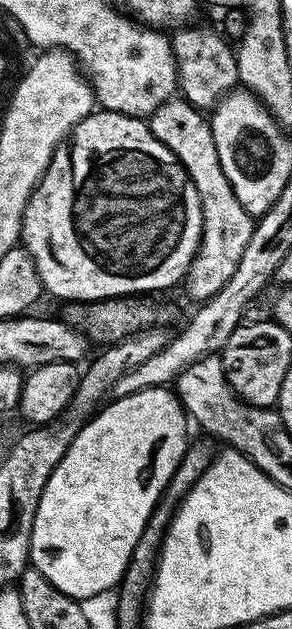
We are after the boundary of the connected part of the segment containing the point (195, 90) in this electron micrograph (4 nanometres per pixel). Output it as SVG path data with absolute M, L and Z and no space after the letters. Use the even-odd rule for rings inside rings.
M187 25L172 35L174 60L178 62L178 85L181 98L187 103L199 109L210 109L239 86L238 56L221 34L218 36L210 27L194 26Z

